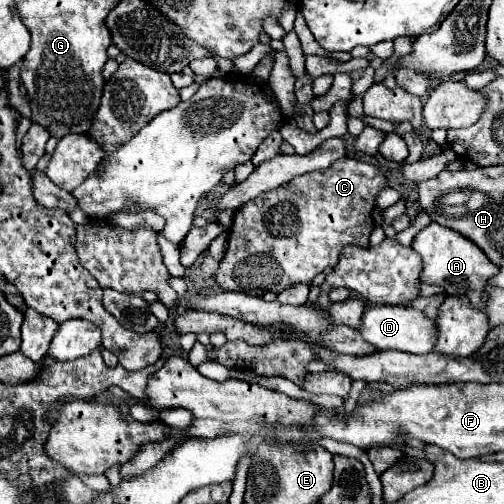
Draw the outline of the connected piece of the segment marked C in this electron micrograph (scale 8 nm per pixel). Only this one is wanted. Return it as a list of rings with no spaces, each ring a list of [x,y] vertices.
[[[344,157],[324,171],[304,173],[292,179],[286,187],[278,187],[244,203],[234,215],[234,223],[228,235],[228,249],[216,271],[216,281],[228,291],[240,291],[256,297],[262,297],[262,293],[268,291],[278,295],[296,283],[310,285],[318,273],[336,265],[342,247],[350,243],[360,247],[368,245],[370,233],[374,229],[374,201],[384,187],[388,187],[388,179],[378,167],[352,157]]]

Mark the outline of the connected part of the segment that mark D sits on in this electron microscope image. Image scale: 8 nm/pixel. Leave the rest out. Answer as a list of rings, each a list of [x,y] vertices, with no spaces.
[[[376,305],[370,307],[362,317],[362,337],[378,349],[396,349],[406,353],[430,353],[434,351],[438,325],[428,319],[422,311],[412,307],[392,307],[392,305]]]

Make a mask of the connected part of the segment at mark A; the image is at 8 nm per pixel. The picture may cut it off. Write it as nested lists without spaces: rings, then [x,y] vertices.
[[[430,223],[414,237],[412,247],[422,257],[424,263],[424,271],[420,277],[422,283],[440,285],[446,289],[446,295],[466,295],[474,307],[482,307],[480,293],[484,291],[486,281],[492,275],[496,275],[498,267],[484,255],[484,251],[474,241],[456,233],[454,229],[442,227],[438,223]]]

